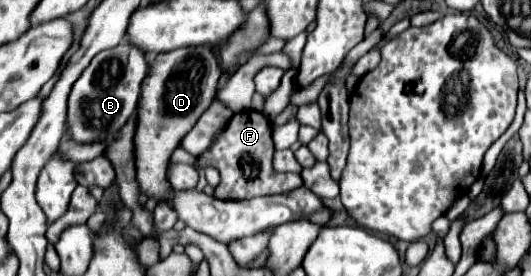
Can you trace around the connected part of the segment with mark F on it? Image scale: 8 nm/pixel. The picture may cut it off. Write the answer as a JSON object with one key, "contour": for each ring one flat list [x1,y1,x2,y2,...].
{"contour":[[243,111,231,117,227,129,221,133,217,143,203,157,199,157,199,165,213,165,219,169,221,183,213,191,213,195,219,199,253,199,261,195,279,195,303,185,303,179,297,173,275,173,271,159,273,139,267,117,257,111]]}

